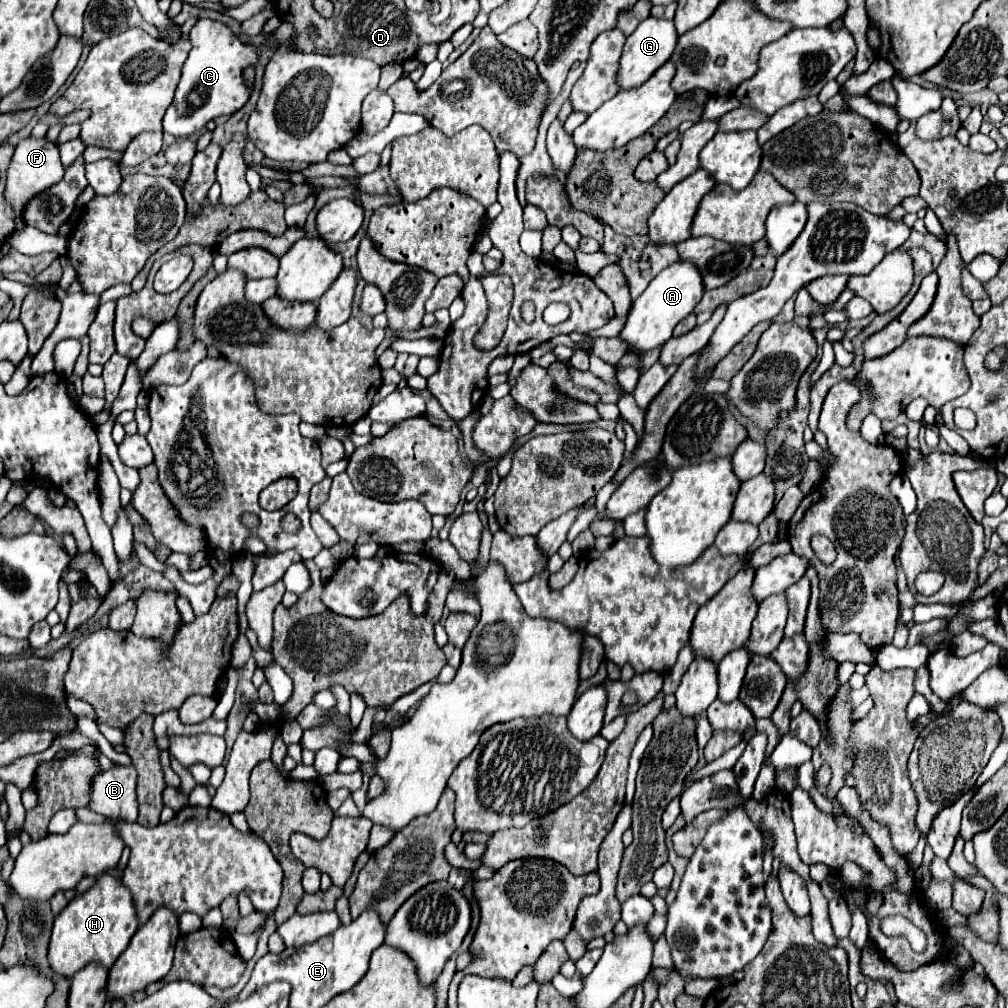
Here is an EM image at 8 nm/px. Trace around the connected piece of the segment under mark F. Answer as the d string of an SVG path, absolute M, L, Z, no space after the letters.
M28 136L24 140L20 140L20 144L16 146L16 152L12 156L10 168L8 168L8 182L6 182L6 200L12 204L14 212L16 212L16 228L22 230L24 228L24 220L22 220L22 210L26 206L26 202L40 194L42 190L58 184L64 176L64 166L60 162L60 150L58 150L58 142L50 142L48 138L34 138Z

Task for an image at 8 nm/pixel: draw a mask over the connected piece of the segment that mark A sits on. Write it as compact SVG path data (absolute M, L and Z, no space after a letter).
M678 260L678 262L670 264L650 282L650 286L642 292L642 296L638 300L634 300L626 326L620 332L622 340L644 352L666 344L672 336L674 326L696 308L696 304L702 300L702 294L704 294L702 274L698 274L698 268L692 262Z

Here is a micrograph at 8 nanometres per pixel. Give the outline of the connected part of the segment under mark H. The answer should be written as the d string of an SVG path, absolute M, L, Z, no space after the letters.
M102 872L92 888L88 888L84 894L76 894L76 898L66 906L66 910L62 910L54 918L48 950L50 966L64 978L72 978L88 962L100 962L110 968L114 960L126 950L136 930L138 918L130 890L122 886L120 878Z

